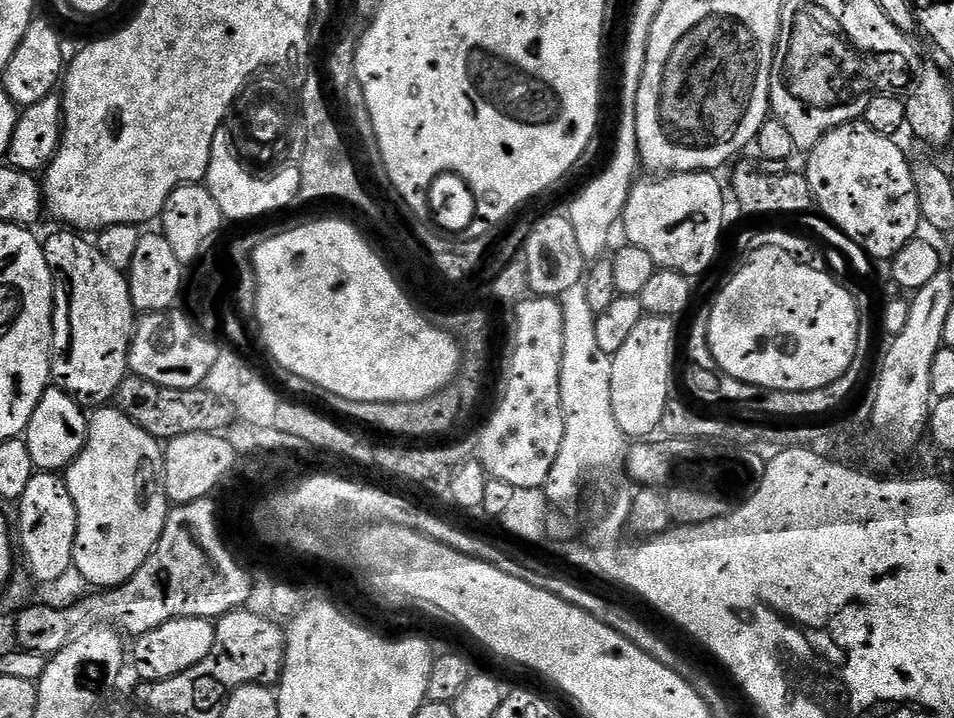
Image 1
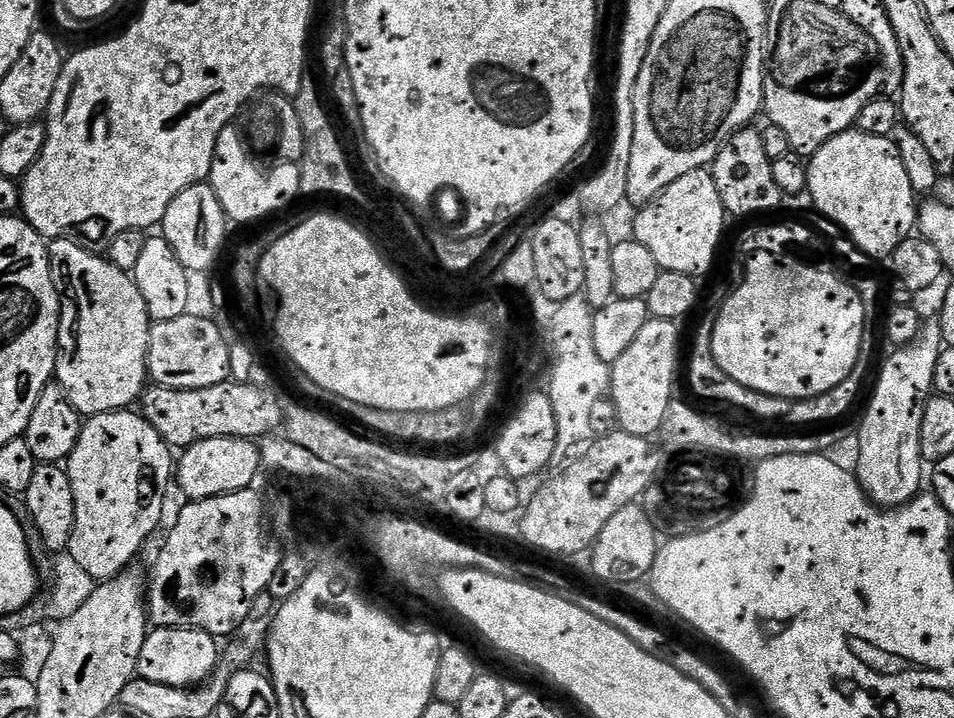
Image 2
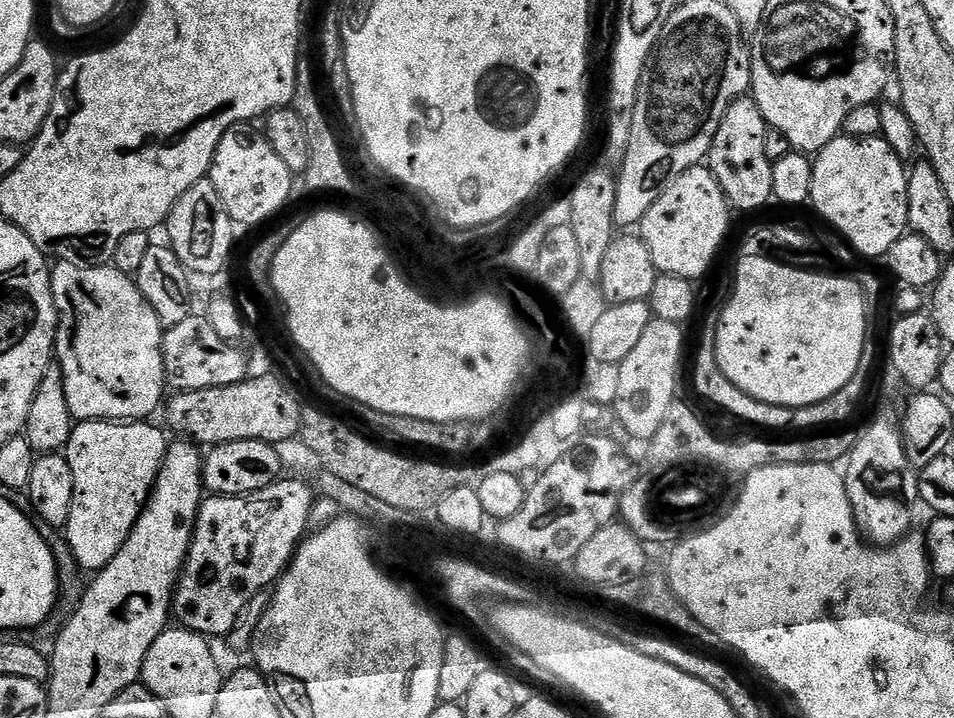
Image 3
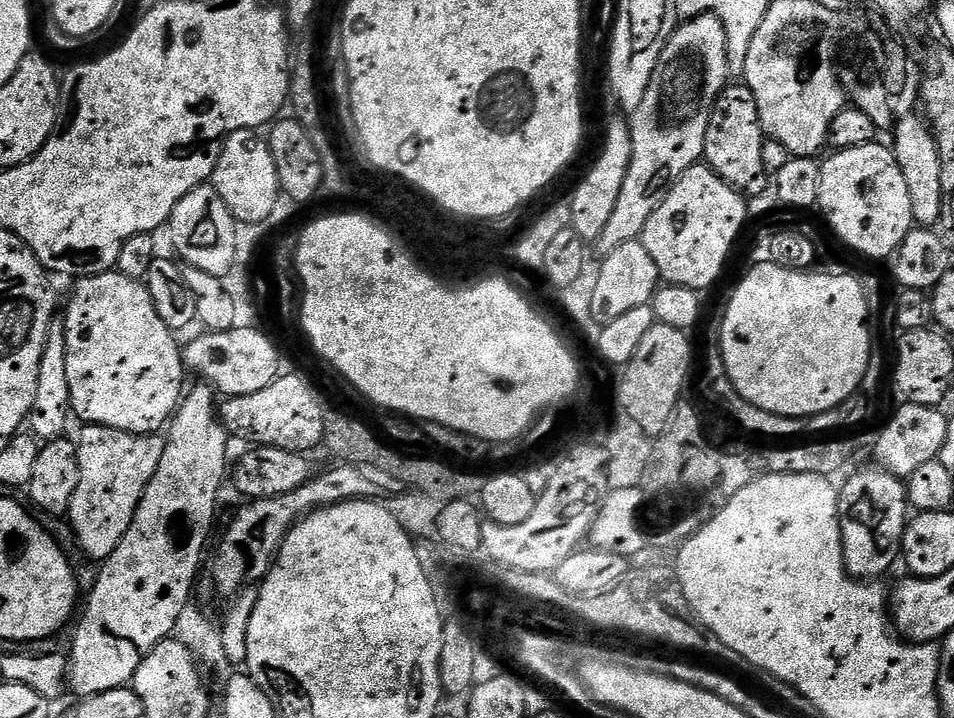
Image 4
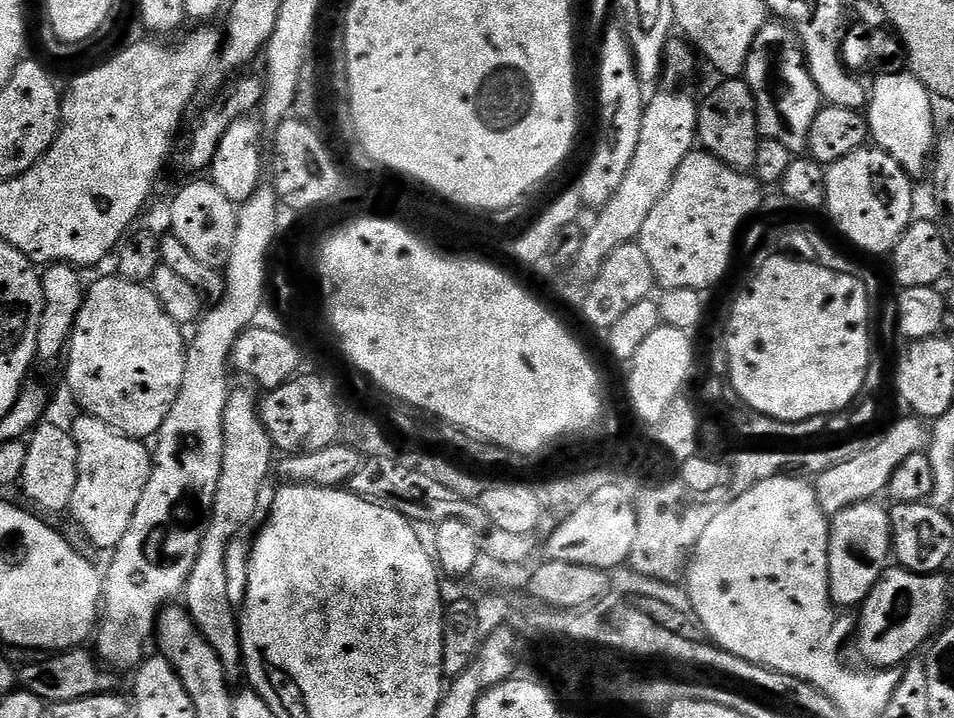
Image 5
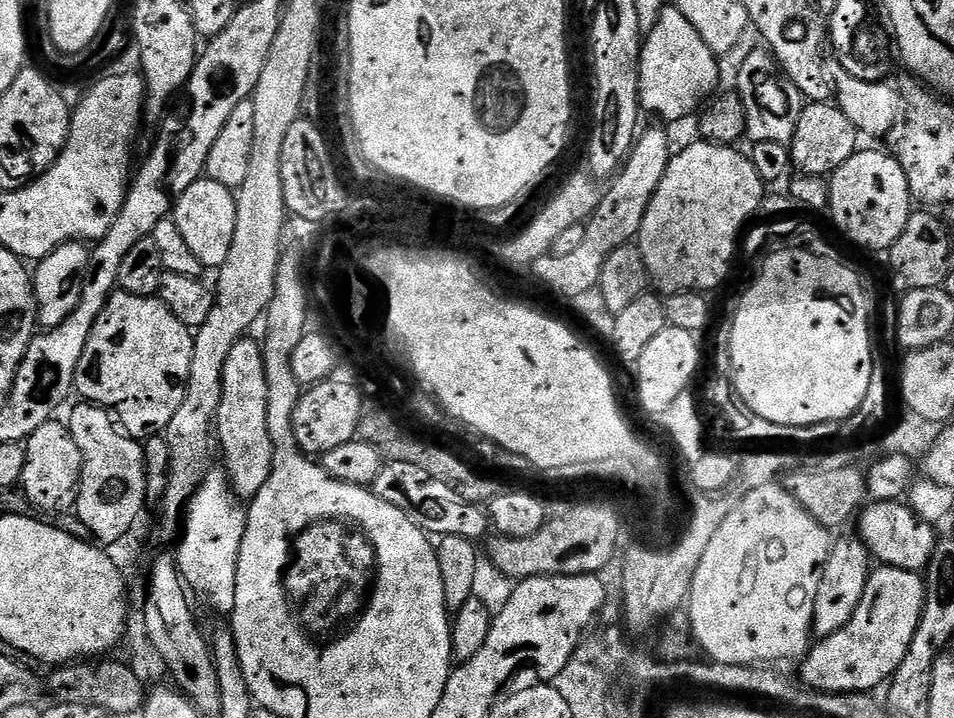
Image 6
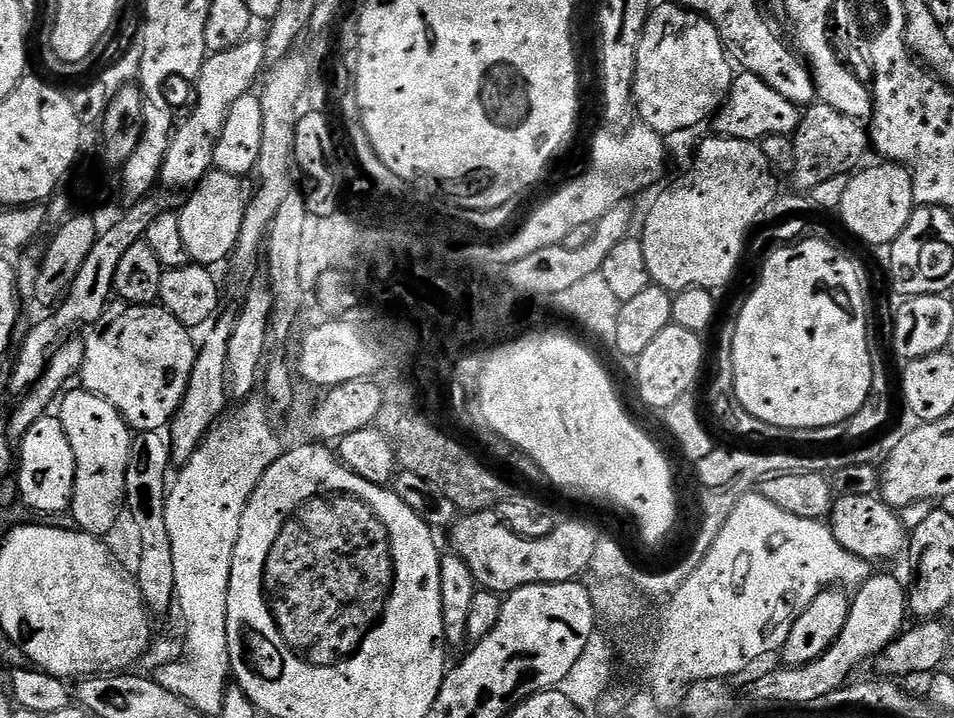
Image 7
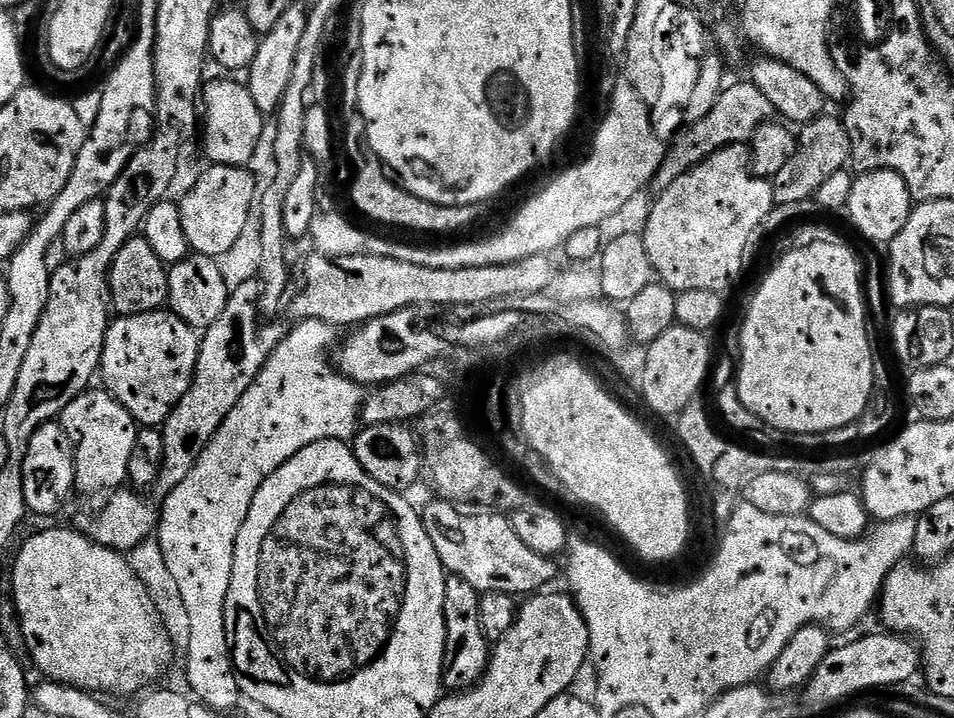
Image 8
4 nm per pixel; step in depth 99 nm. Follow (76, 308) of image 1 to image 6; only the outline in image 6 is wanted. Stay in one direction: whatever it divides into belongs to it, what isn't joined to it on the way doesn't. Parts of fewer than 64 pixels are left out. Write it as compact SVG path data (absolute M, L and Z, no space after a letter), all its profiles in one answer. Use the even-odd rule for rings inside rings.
M117 290L108 297L108 304L102 314L98 314L98 322L94 322L94 330L90 330L86 350L82 350L82 358L78 362L75 391L81 392L87 403L111 410L119 427L133 440L143 442L150 436L161 435L186 398L190 362L194 354L193 339L193 329L178 322L178 318L174 318L174 314L156 296L135 296Z

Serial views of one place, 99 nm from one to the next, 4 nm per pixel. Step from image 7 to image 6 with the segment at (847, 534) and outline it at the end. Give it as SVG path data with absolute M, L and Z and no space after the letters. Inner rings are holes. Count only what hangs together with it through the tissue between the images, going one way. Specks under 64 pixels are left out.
M895 500L869 503L859 513L859 520L859 539L863 540L869 553L875 559L876 556L880 559L879 563L881 565L919 573L923 573L927 569L932 551L936 549L937 529L926 521L920 520L907 503Z

